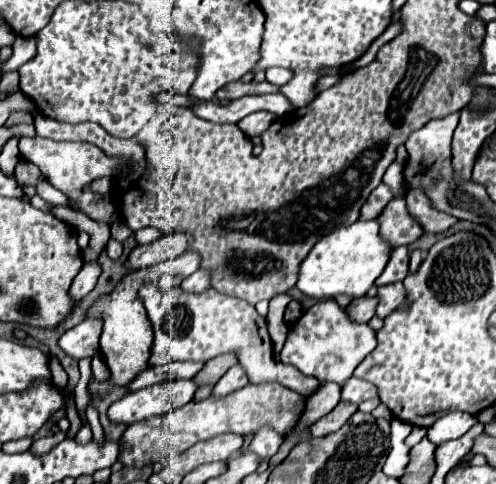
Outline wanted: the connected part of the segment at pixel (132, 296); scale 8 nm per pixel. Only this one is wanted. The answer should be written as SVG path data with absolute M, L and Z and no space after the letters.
M184 253L176 259L152 265L148 269L138 269L128 273L124 279L118 281L116 289L108 295L102 295L94 301L94 305L88 309L86 319L100 319L102 321L102 337L100 337L100 351L104 353L104 359L108 363L112 381L116 385L126 385L130 383L130 379L134 379L134 375L140 373L140 369L148 367L148 355L150 355L150 347L152 347L152 325L146 317L146 309L144 309L144 301L140 299L138 291L148 285L148 283L156 283L164 277L164 275L180 275L180 277L188 277L194 271L200 269L200 259L196 259L196 255L192 253Z

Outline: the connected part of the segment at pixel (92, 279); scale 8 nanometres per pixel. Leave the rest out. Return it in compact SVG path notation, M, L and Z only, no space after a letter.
M84 263L84 267L76 275L76 279L72 281L72 287L70 287L70 293L68 295L74 301L82 299L86 293L90 293L94 289L98 275L100 275L100 265L98 263Z

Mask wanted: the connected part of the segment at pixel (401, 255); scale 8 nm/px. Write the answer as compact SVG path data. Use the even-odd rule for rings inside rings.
M394 247L390 251L390 259L388 259L386 269L376 279L376 285L388 285L388 283L402 281L408 275L408 261L410 261L408 247Z

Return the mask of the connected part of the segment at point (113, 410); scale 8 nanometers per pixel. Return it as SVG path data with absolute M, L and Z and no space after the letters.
M172 381L152 385L148 389L134 391L120 401L112 403L108 409L108 419L112 423L140 423L150 417L160 417L172 409L186 405L196 391L196 383L190 381Z

